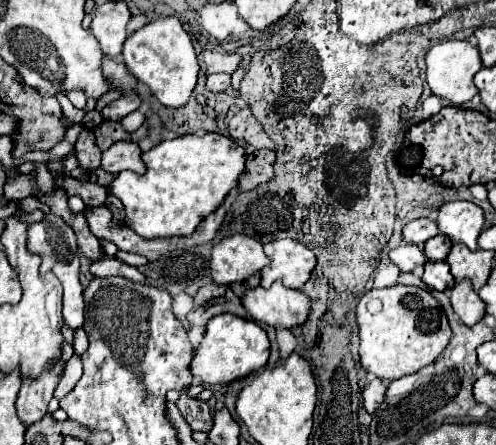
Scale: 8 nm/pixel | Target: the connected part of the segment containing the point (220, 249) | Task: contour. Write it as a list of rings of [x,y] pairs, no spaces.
[[[237,233],[213,247],[211,277],[215,285],[243,283],[267,265],[269,257],[263,253],[263,245],[253,237]]]

